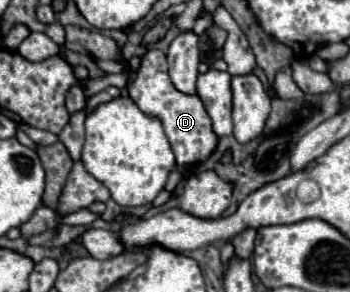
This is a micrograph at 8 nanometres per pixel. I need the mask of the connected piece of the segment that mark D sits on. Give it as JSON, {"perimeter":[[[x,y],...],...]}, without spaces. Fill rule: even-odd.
{"perimeter":[[[152,49],[142,57],[138,77],[130,85],[128,93],[130,93],[132,101],[140,107],[142,113],[162,121],[164,133],[172,145],[176,163],[180,167],[206,161],[216,151],[218,135],[212,129],[212,119],[208,117],[208,113],[202,105],[202,99],[198,95],[186,95],[174,87],[174,83],[168,77],[168,63],[166,63],[166,55],[162,51]]]}

